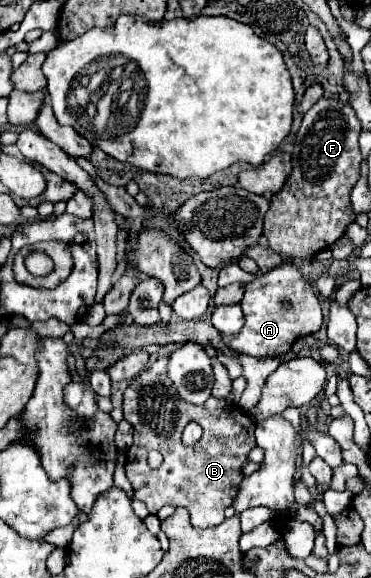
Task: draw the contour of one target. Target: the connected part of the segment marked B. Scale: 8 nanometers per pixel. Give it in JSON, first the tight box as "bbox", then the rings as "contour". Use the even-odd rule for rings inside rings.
{"bbox":[123,357,255,529],"contour":[[[159,357],[131,381],[123,395],[123,413],[125,421],[133,425],[133,445],[127,451],[125,463],[127,479],[133,485],[133,499],[143,501],[149,513],[157,513],[165,505],[187,507],[195,527],[205,529],[213,525],[217,499],[233,501],[239,493],[245,477],[241,467],[255,447],[255,421],[237,405],[215,397],[209,397],[203,405],[183,403],[167,379],[167,357]],[[189,421],[197,421],[203,427],[203,437],[199,443],[183,447],[181,433]],[[153,449],[163,455],[159,469],[151,469],[147,463],[147,453]]]}

